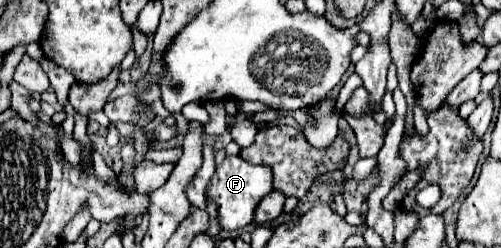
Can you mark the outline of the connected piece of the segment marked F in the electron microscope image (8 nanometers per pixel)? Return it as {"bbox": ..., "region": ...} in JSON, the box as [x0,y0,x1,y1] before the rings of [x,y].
{"bbox":[205,156,273,232],"region":[[[225,156],[221,164],[215,166],[215,174],[209,180],[209,186],[205,190],[205,196],[217,204],[219,210],[219,226],[227,232],[245,228],[253,224],[253,212],[261,198],[273,190],[273,174],[265,166],[253,166],[239,156]]]}

